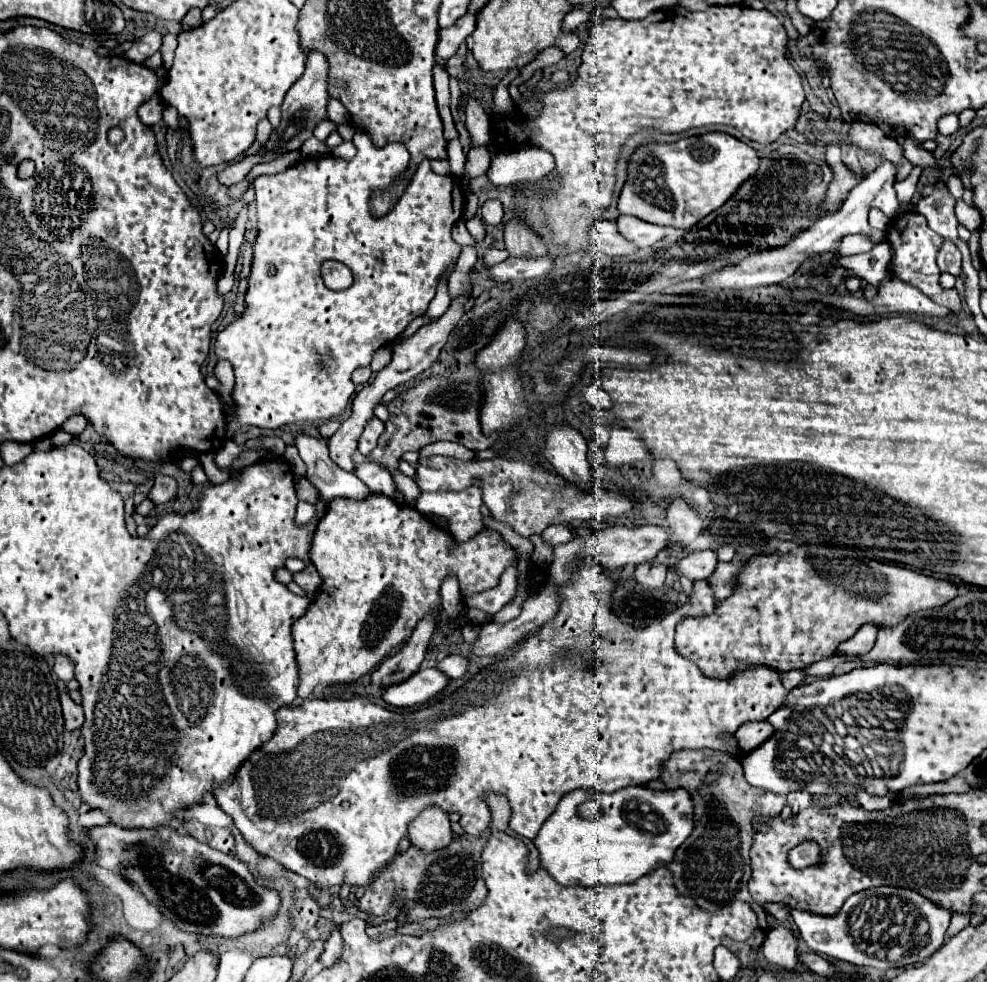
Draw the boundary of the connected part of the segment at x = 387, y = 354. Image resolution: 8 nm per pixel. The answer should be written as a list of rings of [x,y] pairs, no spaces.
[[[380,347],[380,349],[374,353],[374,357],[372,357],[370,369],[372,369],[374,373],[378,373],[380,369],[384,369],[384,367],[390,363],[390,359],[392,359],[392,351],[390,351],[388,347]]]

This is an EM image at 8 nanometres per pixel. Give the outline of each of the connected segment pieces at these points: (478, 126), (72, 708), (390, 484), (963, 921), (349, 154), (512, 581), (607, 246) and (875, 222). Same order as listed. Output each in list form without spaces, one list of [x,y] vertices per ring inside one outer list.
[[[470,95],[466,99],[466,129],[470,133],[472,145],[488,145],[492,141],[492,129],[490,123],[492,117],[486,113],[482,103]]]
[[[68,693],[60,695],[60,703],[62,703],[62,713],[64,713],[64,721],[66,721],[66,731],[74,731],[80,729],[84,723],[84,711],[80,705],[76,705]]]
[[[364,461],[364,463],[356,465],[354,473],[370,487],[372,493],[376,493],[376,495],[386,495],[386,497],[390,497],[390,499],[396,499],[398,489],[396,489],[396,483],[394,483],[392,475],[390,475],[386,469],[378,467],[378,465],[370,463],[370,461]]]
[[[952,913],[952,921],[950,921],[946,932],[947,937],[954,937],[960,929],[964,929],[966,925],[969,925],[970,917],[970,913]]]
[[[344,141],[344,143],[342,143],[342,145],[338,145],[332,153],[334,153],[334,155],[338,155],[340,159],[350,161],[350,159],[356,155],[356,147],[354,147],[354,143],[352,143],[352,141]]]
[[[510,567],[502,575],[498,587],[484,591],[484,593],[478,593],[474,597],[468,597],[464,601],[464,605],[484,609],[486,613],[498,613],[502,609],[502,605],[516,595],[516,585],[518,585],[518,567]]]
[[[598,219],[588,231],[588,241],[594,251],[602,251],[604,255],[618,257],[618,255],[632,255],[638,247],[622,239],[622,235],[616,229],[614,221],[608,219]]]
[[[872,208],[869,211],[868,222],[870,226],[874,229],[880,229],[880,231],[884,231],[886,229],[886,223],[888,223],[890,219],[886,219],[886,215],[882,213],[878,208]]]

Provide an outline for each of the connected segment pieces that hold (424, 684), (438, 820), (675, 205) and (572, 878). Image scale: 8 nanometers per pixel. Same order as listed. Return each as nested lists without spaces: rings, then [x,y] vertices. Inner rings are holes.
[[[420,669],[410,679],[406,679],[406,683],[388,687],[382,697],[394,707],[414,707],[434,699],[448,683],[450,677],[440,669]]]
[[[428,807],[414,823],[410,823],[408,839],[424,853],[448,847],[450,841],[454,841],[448,813],[438,807]]]
[[[710,131],[674,143],[644,143],[628,161],[628,177],[618,199],[618,211],[642,221],[672,227],[692,227],[718,209],[758,169],[758,151],[740,139]]]
[[[644,785],[620,789],[616,793],[596,793],[576,789],[566,793],[556,811],[546,819],[538,837],[534,839],[542,867],[560,885],[616,885],[632,883],[638,877],[668,865],[676,849],[694,831],[694,803],[686,789],[656,791]],[[598,799],[602,815],[598,819],[584,819],[576,815],[576,805]]]

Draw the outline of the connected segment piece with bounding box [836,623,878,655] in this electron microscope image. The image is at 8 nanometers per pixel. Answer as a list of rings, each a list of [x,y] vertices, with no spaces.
[[[872,623],[862,625],[854,637],[850,637],[848,641],[844,641],[838,647],[836,655],[866,655],[874,647],[876,631],[878,631],[878,627],[874,627]]]

